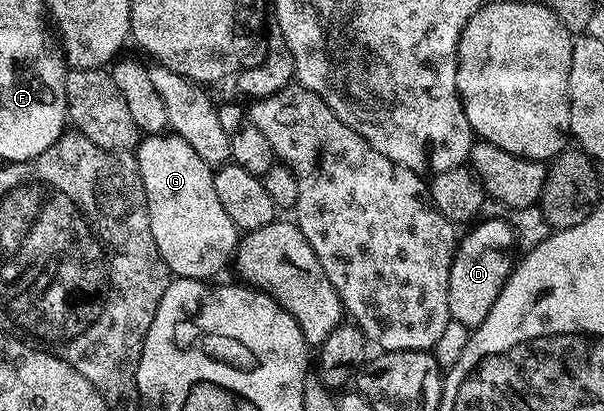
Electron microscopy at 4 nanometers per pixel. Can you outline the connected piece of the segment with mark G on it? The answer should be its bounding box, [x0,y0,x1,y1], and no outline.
[135,132,239,279]

